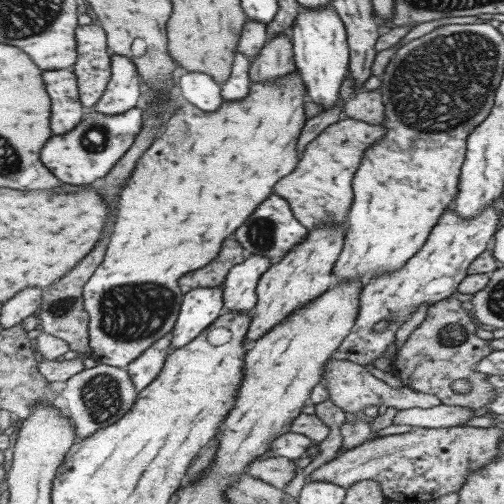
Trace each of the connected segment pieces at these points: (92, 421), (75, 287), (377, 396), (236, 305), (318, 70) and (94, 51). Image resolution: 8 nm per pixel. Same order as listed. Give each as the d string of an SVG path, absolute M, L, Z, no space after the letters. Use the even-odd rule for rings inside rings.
M97 364L91 368L83 369L70 376L58 392L65 400L68 417L75 426L75 439L80 440L91 436L95 431L112 425L133 404L136 391L125 369L114 366Z
M111 222L107 224L107 228L105 228L101 240L95 244L95 248L77 266L73 266L73 270L69 270L55 284L51 283L49 288L43 289L41 303L38 306L39 311L35 312L39 330L44 334L63 340L68 346L68 350L77 353L76 358L79 360L81 360L80 357L83 354L88 354L88 357L91 357L88 345L88 314L83 308L82 286L87 282L95 267L99 266L99 262L103 258L103 252L105 252L105 246L107 246L109 232L111 232Z
M329 360L321 374L321 381L326 382L328 400L345 413L361 412L367 406L385 406L385 408L405 410L405 408L431 408L440 403L431 393L416 392L405 386L390 388L385 382L371 375L363 366L348 361Z
M251 254L229 268L221 284L224 312L245 314L253 308L257 281L269 266L267 258Z
M331 7L317 10L299 8L288 35L292 44L293 62L305 84L306 95L311 98L311 102L319 104L322 111L333 108L339 100L339 90L347 75L349 60L346 32L339 16Z
M97 24L77 25L74 35L77 58L70 69L76 76L79 102L88 110L105 90L111 59L106 48L105 33Z

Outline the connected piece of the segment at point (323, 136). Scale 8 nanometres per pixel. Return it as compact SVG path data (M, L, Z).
M341 118L333 125L323 128L316 138L313 138L305 150L295 169L281 178L273 192L284 198L295 220L308 231L317 226L341 226L345 224L350 202L352 201L353 174L363 158L365 150L385 136L385 127L373 125L351 118Z

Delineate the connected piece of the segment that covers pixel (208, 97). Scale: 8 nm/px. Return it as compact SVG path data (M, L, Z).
M183 74L179 78L179 88L181 88L181 96L197 106L199 110L205 112L213 112L221 106L221 96L219 96L219 86L205 74Z

